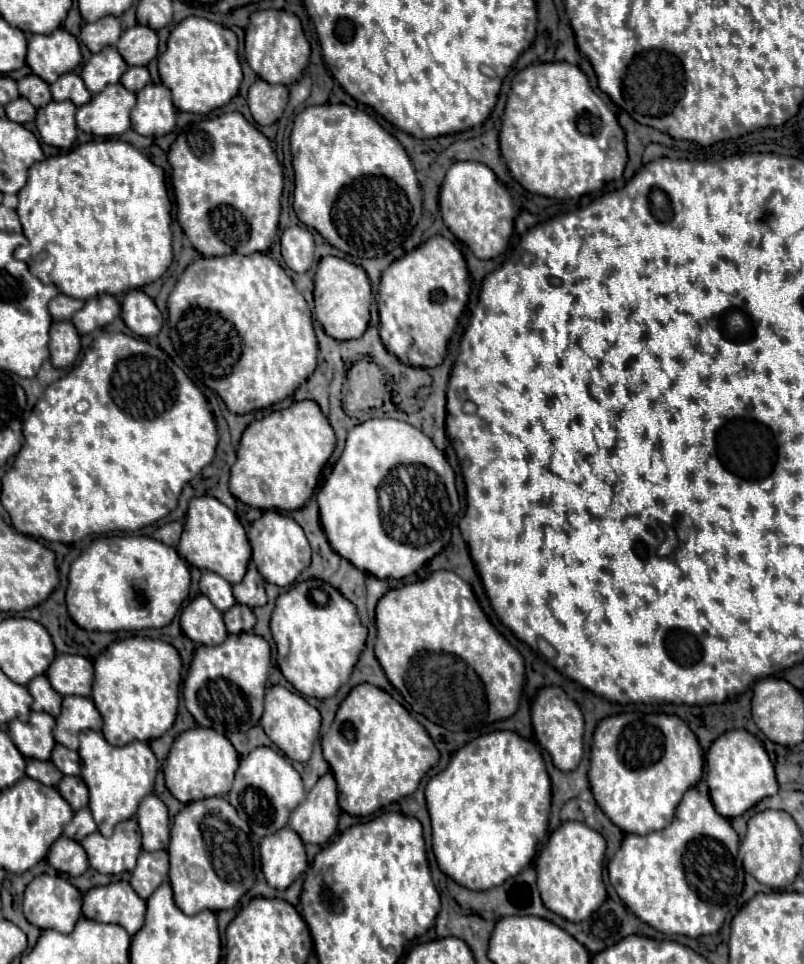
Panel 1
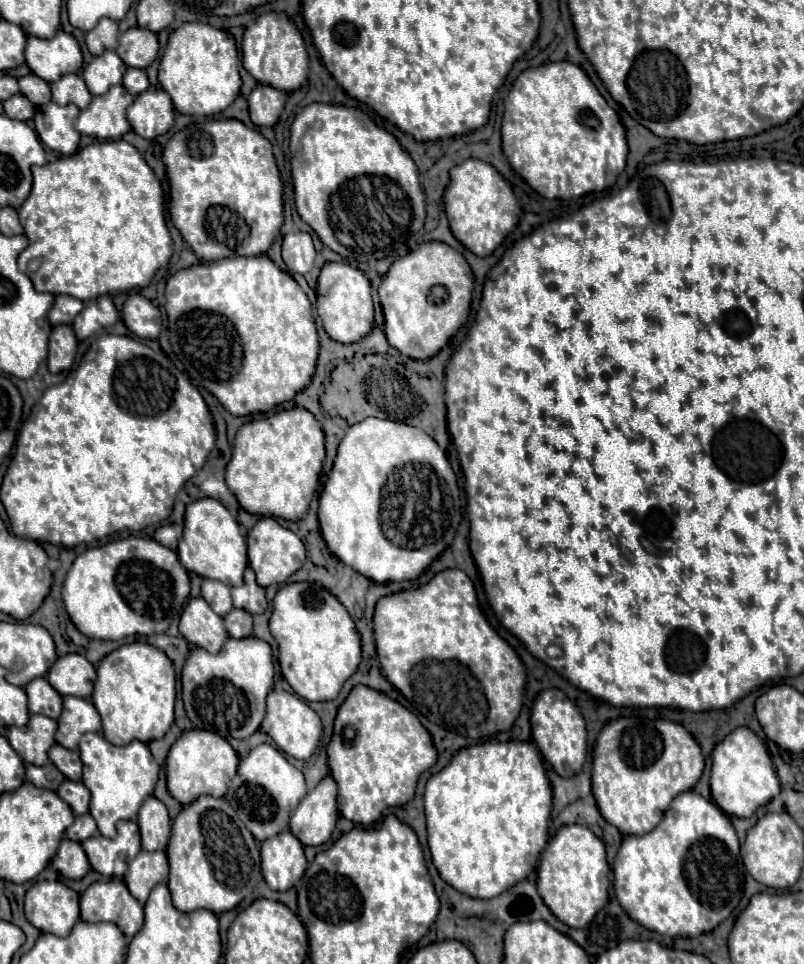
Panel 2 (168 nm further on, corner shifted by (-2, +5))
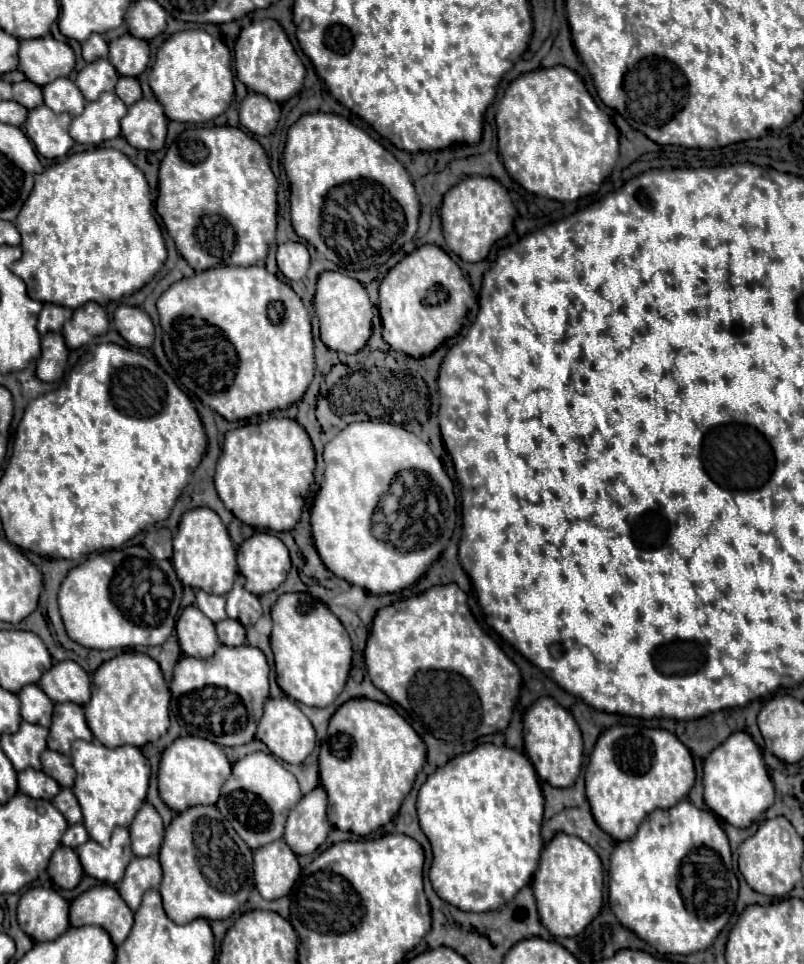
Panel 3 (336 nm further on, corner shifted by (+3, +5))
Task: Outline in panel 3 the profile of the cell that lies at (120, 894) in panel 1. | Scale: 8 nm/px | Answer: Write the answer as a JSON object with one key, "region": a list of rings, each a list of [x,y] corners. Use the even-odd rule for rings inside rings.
{"region":[[[93,886],[71,902],[71,926],[97,924],[105,928],[113,944],[121,944],[133,926],[133,912],[119,896],[115,886]]]}

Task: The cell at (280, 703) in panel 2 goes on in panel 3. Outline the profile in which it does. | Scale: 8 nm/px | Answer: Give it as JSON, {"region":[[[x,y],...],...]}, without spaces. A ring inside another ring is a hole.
{"region":[[[289,696],[267,698],[265,714],[257,724],[255,738],[259,738],[277,758],[289,764],[301,764],[315,748],[315,728]]]}

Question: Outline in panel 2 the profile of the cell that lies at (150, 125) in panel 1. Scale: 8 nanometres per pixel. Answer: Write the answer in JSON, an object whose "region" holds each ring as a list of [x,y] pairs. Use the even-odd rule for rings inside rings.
{"region":[[[148,88],[138,94],[128,108],[128,122],[132,130],[146,140],[166,134],[174,124],[174,106],[170,96],[162,88]]]}

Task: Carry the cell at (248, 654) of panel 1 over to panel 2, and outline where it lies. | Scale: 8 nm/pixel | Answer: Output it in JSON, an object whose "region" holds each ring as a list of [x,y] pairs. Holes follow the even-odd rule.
{"region":[[[254,636],[248,638],[228,638],[222,650],[216,654],[206,652],[204,648],[192,648],[184,668],[182,668],[182,700],[186,714],[194,728],[216,732],[222,738],[248,738],[258,728],[266,714],[266,696],[272,690],[274,680],[274,662],[272,662],[272,648],[264,640]]]}

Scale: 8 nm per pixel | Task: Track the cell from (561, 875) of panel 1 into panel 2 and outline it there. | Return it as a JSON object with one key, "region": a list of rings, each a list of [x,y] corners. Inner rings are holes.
{"region":[[[562,826],[538,864],[538,894],[550,912],[570,928],[584,928],[608,902],[608,860],[604,844],[586,826]]]}

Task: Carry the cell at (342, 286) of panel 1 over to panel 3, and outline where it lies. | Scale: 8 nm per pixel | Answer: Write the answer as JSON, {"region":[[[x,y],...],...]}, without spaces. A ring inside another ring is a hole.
{"region":[[[325,270],[317,280],[317,292],[315,292],[313,304],[315,304],[319,324],[321,324],[321,340],[325,342],[327,348],[353,354],[367,344],[371,336],[373,306],[359,280],[341,272]]]}

